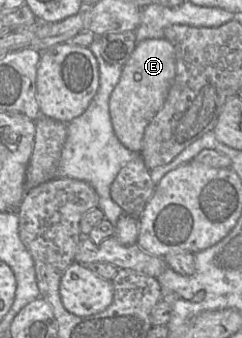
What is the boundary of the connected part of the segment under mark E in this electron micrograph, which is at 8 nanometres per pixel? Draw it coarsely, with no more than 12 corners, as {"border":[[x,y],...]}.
{"border":[[166,38],[137,43],[114,88],[114,132],[141,153],[176,75]]}

